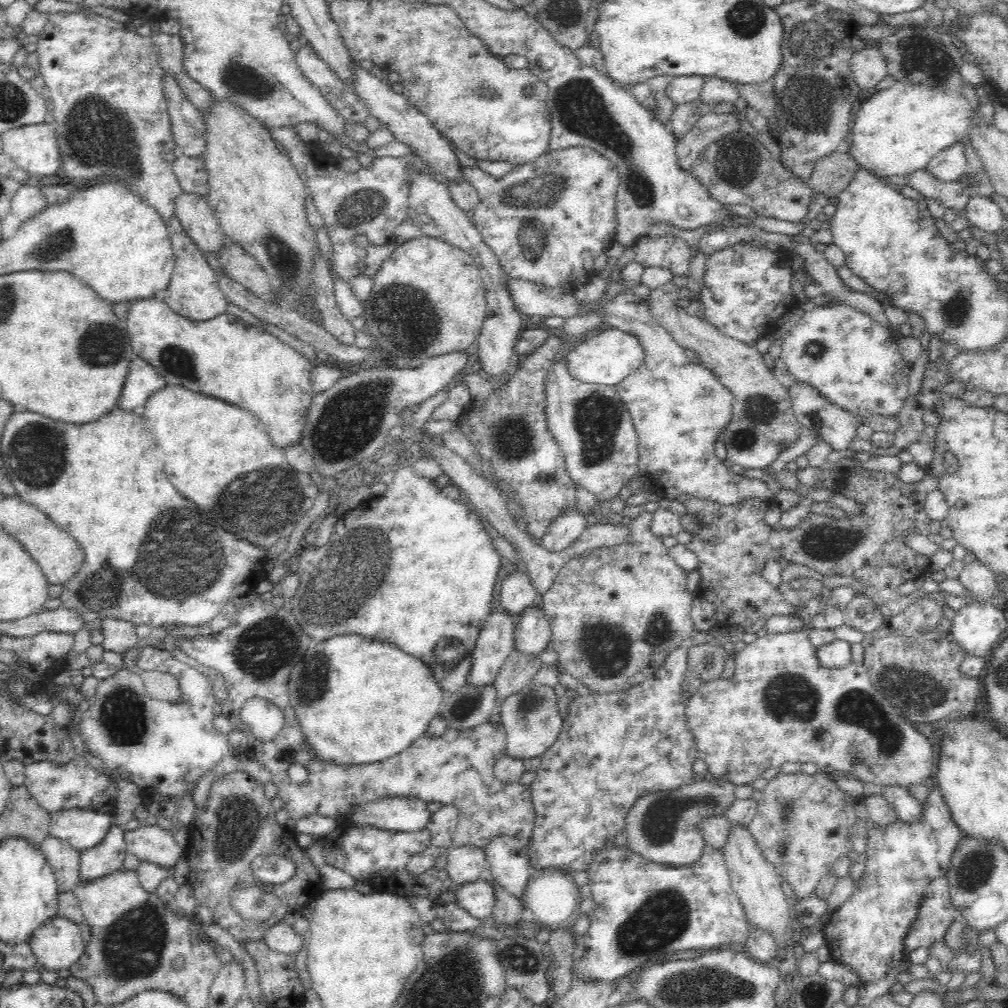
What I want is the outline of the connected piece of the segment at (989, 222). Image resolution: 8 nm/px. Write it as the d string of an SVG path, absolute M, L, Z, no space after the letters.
M976 195L967 204L965 214L967 220L988 231L1000 231L1003 227L1004 215L1000 207L990 197Z

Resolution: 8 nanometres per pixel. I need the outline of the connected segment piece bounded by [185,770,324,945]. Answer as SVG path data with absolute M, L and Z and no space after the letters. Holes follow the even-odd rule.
M237 770L221 778L214 778L204 804L195 806L190 823L193 839L185 851L190 857L191 867L187 884L191 886L197 903L208 907L213 922L223 927L241 945L260 941L268 928L276 922L291 918L294 910L310 905L324 888L321 872L309 850L298 845L294 838L296 833L286 832L285 826L277 822L275 813L263 784L250 774ZM263 853L292 855L292 860L298 865L296 876L277 885L257 880L252 874L250 864L256 856ZM236 889L260 889L272 893L277 902L271 916L262 921L244 919L235 909L235 900L232 898Z

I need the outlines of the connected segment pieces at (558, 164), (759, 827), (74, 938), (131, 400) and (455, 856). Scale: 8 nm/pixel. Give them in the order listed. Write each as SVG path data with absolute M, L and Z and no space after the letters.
M564 146L550 149L534 162L518 165L504 178L492 178L479 166L466 167L469 183L478 191L479 204L472 221L488 246L499 255L504 270L512 279L522 279L546 286L563 286L575 292L597 275L594 259L616 240L616 191L619 174L602 153L592 146Z
M800 771L795 774L779 772L775 778L763 782L761 787L763 794L758 801L756 815L750 822L750 831L760 847L764 848L764 855L774 864L780 878L785 876L797 896L805 898L814 892L818 878L828 872L839 857L847 856L850 852L851 828L856 819L853 805L856 800L842 792L828 774L820 771L813 775Z
M58 916L38 930L29 945L37 958L37 966L60 973L84 956L87 941L81 935L80 924Z
M135 355L129 367L128 378L124 382L119 406L124 412L144 406L155 392L166 385L166 380L158 375L152 364Z
M466 844L448 850L446 872L458 884L466 884L484 877L487 861L482 847Z

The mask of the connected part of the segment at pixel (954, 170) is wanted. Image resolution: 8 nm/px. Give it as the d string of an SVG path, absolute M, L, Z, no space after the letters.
M962 142L941 150L932 157L925 169L936 178L943 181L956 181L970 170L966 163L965 149Z

